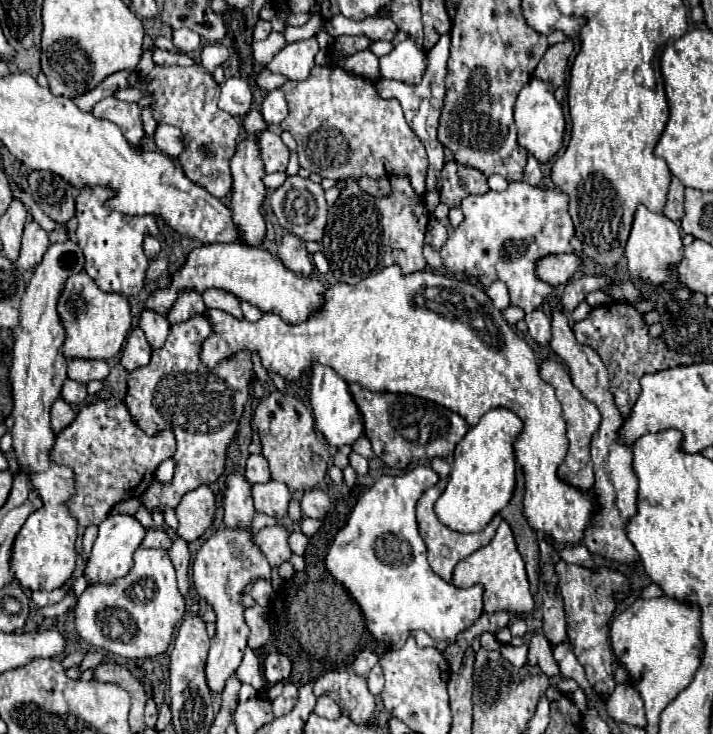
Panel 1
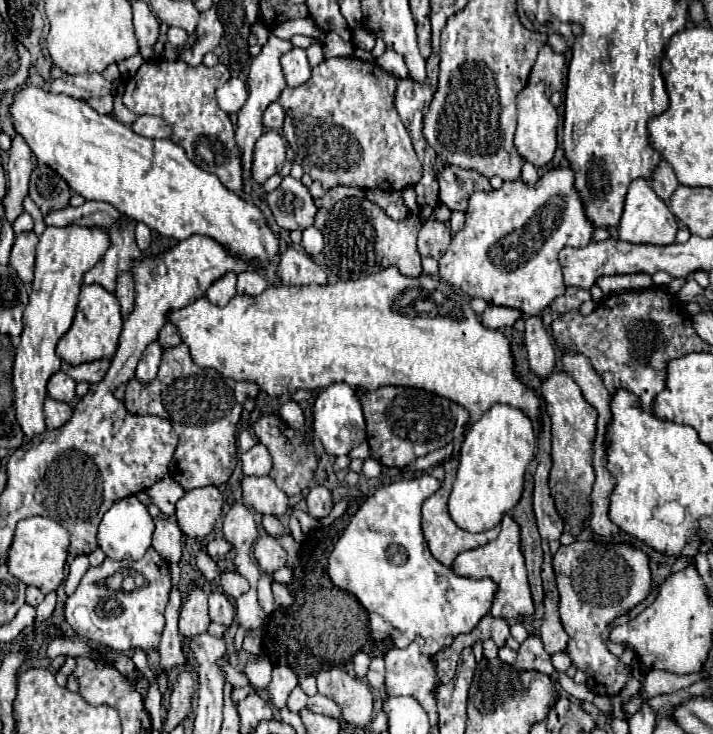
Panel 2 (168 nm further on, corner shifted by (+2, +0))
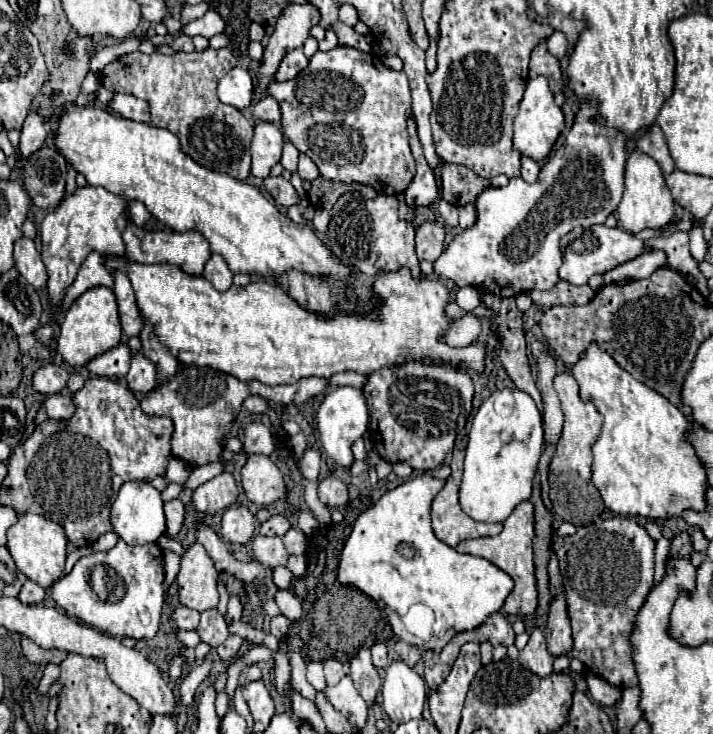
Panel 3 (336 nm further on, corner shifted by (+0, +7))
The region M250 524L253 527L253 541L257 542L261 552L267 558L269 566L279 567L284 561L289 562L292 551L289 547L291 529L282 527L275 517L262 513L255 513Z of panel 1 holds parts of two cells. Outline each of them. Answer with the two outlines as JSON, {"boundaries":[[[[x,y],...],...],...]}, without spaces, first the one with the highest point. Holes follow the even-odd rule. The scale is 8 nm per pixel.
{"boundaries":[[[[255,513],[253,519],[251,520],[252,523],[250,524],[253,527],[253,541],[255,541],[256,534],[259,532],[259,530],[263,529],[263,527],[273,527],[276,524],[279,524],[280,522],[275,519],[275,517],[271,517],[270,515],[265,515],[262,513]]],[[[280,522],[273,527],[263,527],[256,534],[255,542],[261,548],[261,552],[263,552],[272,568],[278,568],[284,561],[289,562],[292,557],[292,551],[288,543],[291,529],[285,529],[282,524]]]]}

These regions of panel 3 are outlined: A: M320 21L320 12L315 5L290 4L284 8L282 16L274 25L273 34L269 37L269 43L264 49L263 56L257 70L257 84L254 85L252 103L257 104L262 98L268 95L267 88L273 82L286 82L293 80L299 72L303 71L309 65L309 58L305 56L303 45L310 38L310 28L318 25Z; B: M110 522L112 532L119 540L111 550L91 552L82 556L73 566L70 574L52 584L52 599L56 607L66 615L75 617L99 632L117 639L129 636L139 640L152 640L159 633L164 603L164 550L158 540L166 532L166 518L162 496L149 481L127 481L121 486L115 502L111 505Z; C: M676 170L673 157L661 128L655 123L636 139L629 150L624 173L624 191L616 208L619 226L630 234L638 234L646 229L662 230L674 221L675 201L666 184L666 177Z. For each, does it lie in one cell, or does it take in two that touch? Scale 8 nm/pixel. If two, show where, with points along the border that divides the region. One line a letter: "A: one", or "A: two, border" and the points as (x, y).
A: two, border (301, 47), (291, 49), (280, 60), (274, 73), (276, 80)
B: two, border (119, 539), (123, 539), (131, 545), (157, 543)
C: two, border (633, 148), (635, 147), (646, 153), (657, 164), (665, 177)

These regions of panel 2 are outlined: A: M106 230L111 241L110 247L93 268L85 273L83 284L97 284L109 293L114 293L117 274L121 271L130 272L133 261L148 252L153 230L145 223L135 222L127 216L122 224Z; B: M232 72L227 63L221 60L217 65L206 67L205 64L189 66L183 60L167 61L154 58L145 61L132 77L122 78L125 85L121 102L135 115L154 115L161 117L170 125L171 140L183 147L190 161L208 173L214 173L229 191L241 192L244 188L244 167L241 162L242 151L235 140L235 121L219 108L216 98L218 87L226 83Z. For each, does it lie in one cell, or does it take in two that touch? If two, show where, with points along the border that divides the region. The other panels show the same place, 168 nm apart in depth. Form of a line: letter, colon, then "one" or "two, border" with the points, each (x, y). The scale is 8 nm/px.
A: two, border (136, 222), (133, 228), (134, 241), (143, 252)
B: one

